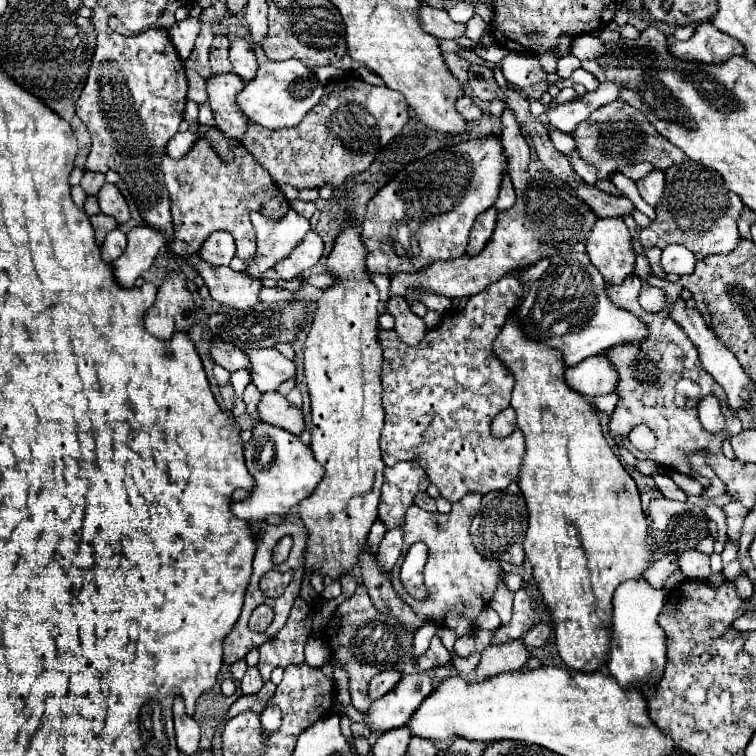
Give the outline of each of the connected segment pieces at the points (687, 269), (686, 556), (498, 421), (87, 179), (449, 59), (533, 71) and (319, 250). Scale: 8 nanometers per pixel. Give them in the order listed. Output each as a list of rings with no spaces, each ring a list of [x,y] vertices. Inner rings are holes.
[[[671,244],[663,250],[661,266],[667,274],[685,276],[685,274],[691,274],[695,270],[695,256],[685,246]]]
[[[691,548],[679,556],[679,568],[687,578],[695,578],[695,580],[705,580],[711,574],[709,556],[697,552],[695,548]]]
[[[511,406],[501,411],[492,422],[492,434],[497,438],[504,438],[512,434],[516,429],[516,425],[512,424],[512,419],[515,420],[515,416],[516,412]]]
[[[85,172],[81,178],[81,188],[85,190],[87,196],[97,196],[103,184],[105,184],[105,174],[99,172]]]
[[[447,52],[447,54],[443,54],[443,56],[445,56],[445,62],[447,62],[451,74],[461,82],[461,86],[465,86],[465,82],[467,82],[467,72],[469,72],[469,68],[471,68],[471,62],[463,60],[463,58],[461,58],[459,54],[455,54],[455,52]]]
[[[509,52],[501,62],[501,72],[505,76],[507,82],[511,82],[517,88],[525,88],[525,86],[535,86],[539,82],[545,84],[555,84],[557,82],[557,74],[547,74],[543,72],[539,60],[531,54],[517,54],[517,52]]]
[[[309,230],[305,240],[301,240],[287,258],[277,262],[275,270],[281,276],[281,280],[293,280],[303,270],[315,266],[321,256],[323,256],[323,242],[313,230]]]

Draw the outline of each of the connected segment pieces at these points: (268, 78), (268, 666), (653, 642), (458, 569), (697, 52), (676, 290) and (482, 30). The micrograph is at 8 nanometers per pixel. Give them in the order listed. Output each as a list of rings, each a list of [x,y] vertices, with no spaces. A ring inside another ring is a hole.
[[[267,60],[259,66],[257,78],[247,82],[243,92],[237,96],[237,104],[251,122],[261,124],[269,130],[277,130],[297,126],[303,120],[303,116],[321,100],[321,96],[323,84],[301,60]]]
[[[297,598],[297,602],[291,608],[289,620],[287,624],[281,628],[281,632],[277,634],[277,638],[273,642],[267,642],[261,646],[259,654],[259,672],[263,680],[271,678],[271,672],[281,666],[289,666],[289,664],[303,664],[303,646],[311,634],[311,626],[313,626],[313,610],[309,612],[309,606],[305,600]]]
[[[627,580],[613,594],[611,644],[607,652],[607,668],[621,686],[639,688],[641,682],[659,682],[665,670],[665,632],[657,624],[657,616],[665,604],[665,592],[653,588],[647,580]]]
[[[467,494],[463,500],[453,504],[451,514],[439,514],[439,512],[429,514],[417,506],[411,506],[407,510],[405,526],[403,526],[403,532],[405,532],[403,534],[403,552],[401,552],[399,560],[403,560],[405,552],[415,542],[425,542],[429,546],[429,562],[425,566],[425,586],[429,592],[427,600],[419,602],[403,590],[403,586],[399,582],[401,562],[397,562],[397,566],[391,572],[391,582],[393,582],[395,592],[401,598],[405,598],[405,602],[409,602],[411,610],[423,620],[447,624],[447,628],[451,628],[457,634],[457,638],[475,634],[477,614],[493,598],[493,592],[497,588],[497,574],[501,568],[497,560],[483,558],[483,554],[477,552],[477,548],[473,546],[473,540],[469,536],[469,526],[471,526],[471,520],[475,518],[475,514],[479,512],[479,506],[481,506],[481,496]]]
[[[703,22],[697,26],[697,32],[691,40],[679,42],[669,40],[669,50],[673,58],[681,58],[683,62],[703,62],[703,64],[721,64],[731,56],[743,56],[741,44],[735,38],[713,28],[711,22]]]
[[[649,276],[649,278],[647,278],[647,282],[649,282],[651,286],[661,288],[661,290],[665,292],[669,308],[673,306],[671,302],[675,302],[675,300],[681,296],[681,282],[679,282],[679,280],[677,280],[677,282],[671,282],[671,280],[661,280],[661,278],[657,278],[657,276]]]
[[[473,16],[469,22],[467,22],[467,38],[469,40],[473,40],[473,42],[477,42],[477,40],[481,40],[483,36],[487,34],[487,24],[483,22],[483,18],[481,16]]]

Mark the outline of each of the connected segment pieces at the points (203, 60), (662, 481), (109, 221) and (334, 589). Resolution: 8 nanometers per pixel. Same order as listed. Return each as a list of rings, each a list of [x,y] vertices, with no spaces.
[[[201,22],[201,34],[195,40],[195,48],[193,48],[189,60],[185,62],[185,66],[197,70],[203,80],[207,80],[211,76],[211,70],[209,70],[209,46],[213,40],[211,28],[213,26],[209,22]]]
[[[655,474],[655,476],[651,476],[651,478],[653,478],[657,490],[659,490],[665,498],[681,500],[681,502],[687,500],[687,494],[685,494],[683,490],[679,490],[679,486],[677,486],[677,484],[667,476],[667,474]]]
[[[105,214],[91,216],[89,220],[91,220],[91,224],[93,224],[93,230],[95,230],[95,242],[97,242],[99,246],[103,244],[103,238],[105,238],[105,234],[117,228],[115,220],[113,220],[113,218],[109,218],[109,216],[105,216]]]
[[[325,578],[325,590],[323,590],[323,598],[325,600],[333,600],[333,598],[337,598],[339,594],[341,594],[341,584],[339,584],[339,580],[331,580],[331,578]]]

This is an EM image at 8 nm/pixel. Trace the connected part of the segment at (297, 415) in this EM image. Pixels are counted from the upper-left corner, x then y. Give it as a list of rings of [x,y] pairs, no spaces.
[[[265,392],[259,402],[261,420],[273,426],[279,426],[291,434],[301,434],[305,430],[303,412],[297,406],[291,406],[285,396],[279,392]]]

